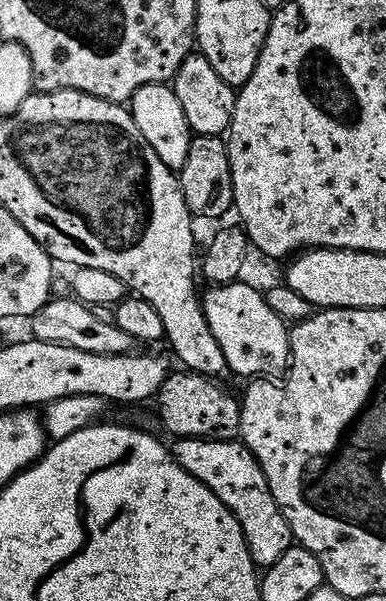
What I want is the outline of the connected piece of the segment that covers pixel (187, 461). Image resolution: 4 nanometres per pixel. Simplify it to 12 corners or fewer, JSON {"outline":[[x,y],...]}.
{"outline":[[173,438],[175,461],[239,520],[254,563],[293,533],[245,443]]}

